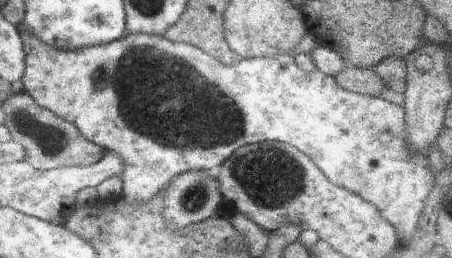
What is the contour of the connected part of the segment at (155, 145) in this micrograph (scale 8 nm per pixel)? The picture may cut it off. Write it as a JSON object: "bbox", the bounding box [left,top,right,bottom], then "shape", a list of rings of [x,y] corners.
{"bbox":[21,30,436,241],"shape":[[[24,30],[21,35],[23,41],[23,50],[25,53],[25,68],[23,75],[23,84],[25,92],[32,96],[35,103],[44,109],[50,110],[54,115],[60,116],[62,119],[73,123],[78,131],[96,145],[107,150],[114,150],[125,163],[125,171],[121,175],[123,188],[120,197],[127,204],[128,208],[142,210],[143,204],[148,204],[165,187],[170,180],[177,174],[181,174],[185,169],[216,171],[221,163],[228,159],[237,149],[240,149],[244,143],[260,143],[260,141],[284,141],[294,145],[296,149],[300,149],[302,153],[310,155],[312,161],[316,161],[316,165],[320,167],[320,171],[324,171],[324,175],[328,175],[328,179],[338,187],[344,187],[352,193],[358,193],[362,199],[370,201],[372,205],[378,207],[378,211],[384,215],[384,219],[388,219],[396,231],[398,241],[408,241],[416,229],[418,229],[418,219],[424,211],[426,199],[430,195],[432,185],[436,183],[434,173],[430,169],[428,156],[422,152],[412,151],[412,147],[408,145],[407,121],[405,109],[397,104],[393,104],[383,98],[375,98],[358,93],[348,93],[344,87],[340,87],[336,81],[332,81],[332,77],[314,71],[314,73],[304,73],[302,69],[298,69],[298,65],[294,63],[292,55],[274,55],[265,58],[242,58],[236,65],[229,66],[223,64],[217,58],[209,56],[198,46],[187,44],[184,42],[175,42],[169,40],[165,35],[146,35],[137,33],[127,33],[124,37],[115,39],[114,41],[100,44],[98,46],[86,46],[76,50],[61,50],[56,46],[45,45],[38,38],[33,38],[28,30]]]}

